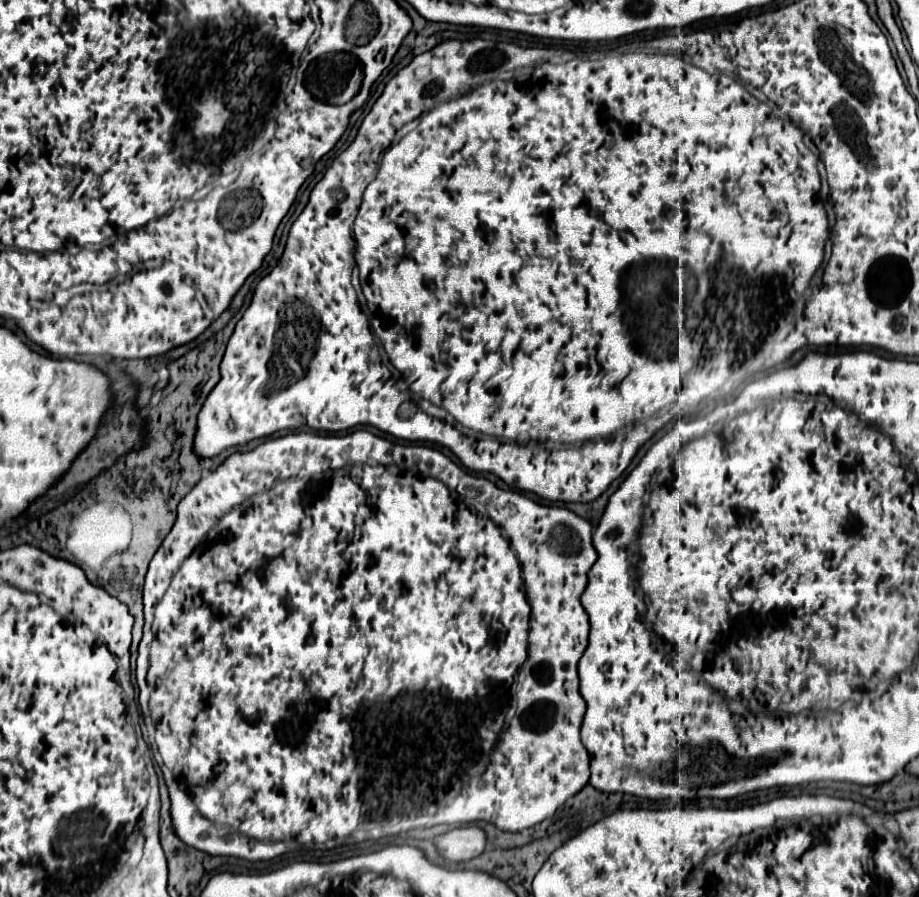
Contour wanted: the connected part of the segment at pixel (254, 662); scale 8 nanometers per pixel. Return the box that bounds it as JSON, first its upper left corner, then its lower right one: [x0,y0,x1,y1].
[137,429,597,861]

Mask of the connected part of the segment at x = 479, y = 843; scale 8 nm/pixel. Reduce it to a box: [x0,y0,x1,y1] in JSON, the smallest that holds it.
[435,827,487,863]

